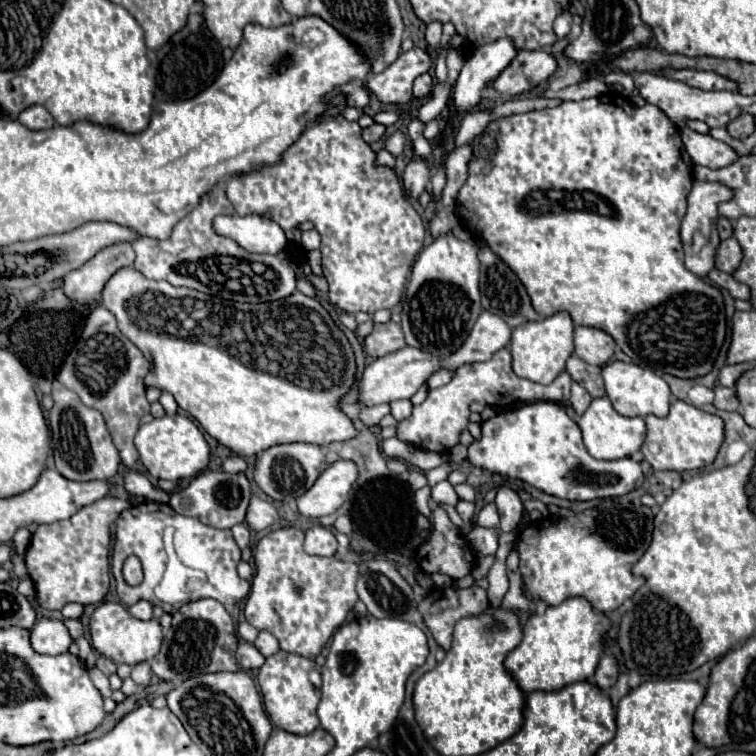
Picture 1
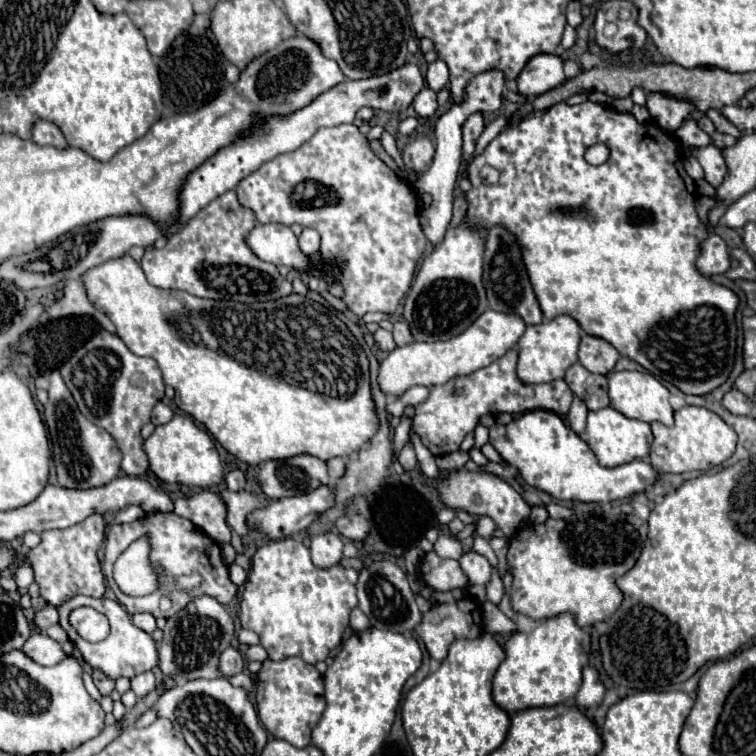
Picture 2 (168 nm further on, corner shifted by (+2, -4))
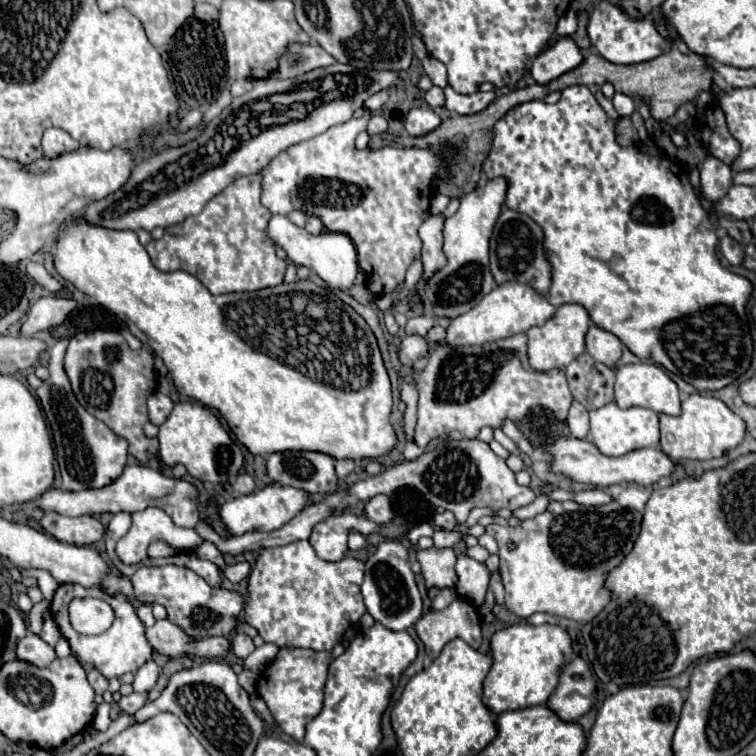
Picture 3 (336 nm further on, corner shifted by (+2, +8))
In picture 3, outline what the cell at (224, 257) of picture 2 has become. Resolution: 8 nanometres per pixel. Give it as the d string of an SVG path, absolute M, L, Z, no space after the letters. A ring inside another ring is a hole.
M250 174L234 180L220 196L214 196L198 216L168 226L160 240L146 246L156 268L162 272L186 270L196 276L214 296L228 292L254 292L276 286L284 280L286 260L276 256L274 242L266 228L270 210L260 204L262 176Z

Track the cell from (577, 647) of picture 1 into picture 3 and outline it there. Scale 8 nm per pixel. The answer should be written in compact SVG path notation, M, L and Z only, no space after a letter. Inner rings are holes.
M522 622L510 628L502 628L490 638L490 656L492 668L484 678L482 702L494 716L498 716L506 710L546 704L548 696L556 688L560 668L564 668L564 664L572 660L574 652L568 632L560 626L532 626Z

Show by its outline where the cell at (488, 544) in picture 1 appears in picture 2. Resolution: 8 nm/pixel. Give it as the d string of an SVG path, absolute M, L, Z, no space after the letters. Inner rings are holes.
M470 550L470 552L462 554L462 558L458 562L460 562L462 570L466 572L468 580L472 582L472 586L468 588L468 594L476 596L476 600L484 602L486 600L484 588L486 588L486 584L490 580L490 572L492 572L492 566L490 566L488 558L478 554L478 552L474 552L474 550Z

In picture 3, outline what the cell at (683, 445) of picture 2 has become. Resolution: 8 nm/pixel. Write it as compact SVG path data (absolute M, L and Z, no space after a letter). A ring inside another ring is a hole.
M692 394L682 402L680 416L660 416L660 448L672 458L688 458L688 460L710 460L720 458L724 452L736 448L744 440L746 424L740 416L736 416L722 400L714 396Z

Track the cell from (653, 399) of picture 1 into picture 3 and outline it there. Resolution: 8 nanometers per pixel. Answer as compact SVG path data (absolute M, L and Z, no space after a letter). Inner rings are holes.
M628 364L616 370L616 404L620 408L632 408L632 406L642 406L642 408L650 408L658 414L670 414L670 416L678 416L680 414L680 390L676 386L674 380L670 380L666 376L666 372L656 366L656 364Z

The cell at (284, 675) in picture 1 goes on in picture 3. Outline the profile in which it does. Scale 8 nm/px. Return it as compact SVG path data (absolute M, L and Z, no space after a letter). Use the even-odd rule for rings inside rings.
M280 648L274 662L262 672L258 680L258 694L266 702L276 728L276 734L286 734L296 742L304 738L304 726L322 710L324 684L328 678L328 666L332 662L330 652L302 650L302 648Z

